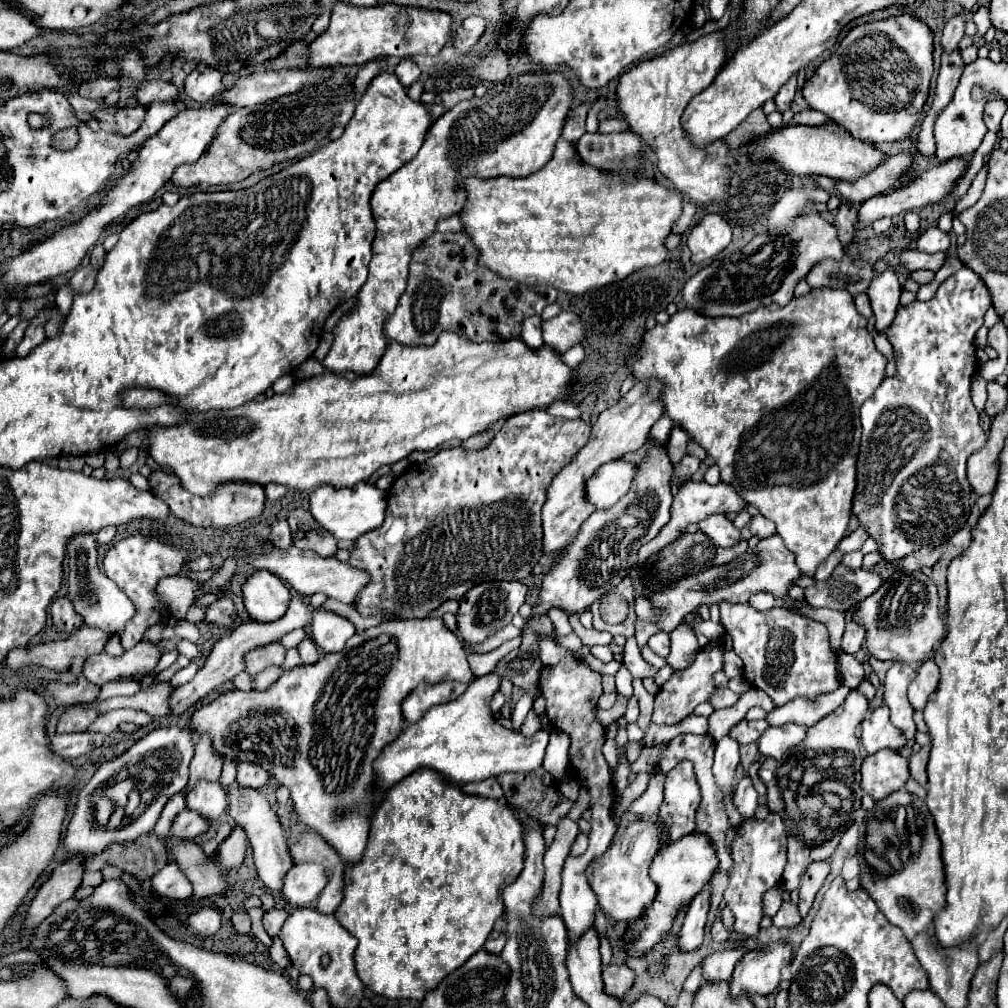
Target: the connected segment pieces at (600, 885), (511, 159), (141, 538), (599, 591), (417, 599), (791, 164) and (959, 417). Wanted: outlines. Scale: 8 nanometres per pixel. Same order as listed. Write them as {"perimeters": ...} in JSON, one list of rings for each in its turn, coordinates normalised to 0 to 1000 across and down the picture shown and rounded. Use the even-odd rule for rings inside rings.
{"perimeters":[[[[632,814],[624,818],[616,828],[612,828],[612,832],[600,844],[600,848],[590,852],[590,856],[582,864],[582,870],[588,886],[592,888],[594,900],[602,910],[606,910],[608,914],[628,916],[644,902],[648,890],[652,888],[652,878],[644,870],[644,858],[650,852],[652,844],[654,844],[652,818],[648,814]]],[[[533,70],[513,76],[509,82],[493,82],[477,98],[453,102],[426,126],[414,156],[370,189],[368,207],[374,229],[366,275],[354,291],[356,303],[350,313],[340,314],[332,324],[330,344],[320,356],[322,366],[366,370],[374,364],[384,346],[380,322],[402,289],[410,247],[432,229],[436,217],[455,211],[461,201],[461,191],[449,186],[459,176],[523,176],[535,170],[547,158],[566,106],[568,88],[561,74],[557,70]]],[[[130,531],[126,535],[116,537],[104,551],[102,555],[102,568],[124,586],[124,590],[130,594],[130,598],[136,602],[136,612],[132,612],[126,620],[124,626],[118,626],[118,636],[124,644],[130,644],[134,638],[138,638],[144,630],[144,626],[154,620],[154,618],[164,618],[170,614],[168,600],[160,598],[156,592],[156,578],[162,572],[170,570],[180,570],[189,557],[191,543],[182,541],[182,539],[172,539],[168,535],[156,535],[150,531]]],[[[650,441],[630,463],[632,471],[628,473],[628,483],[622,487],[622,491],[616,493],[606,505],[584,511],[584,515],[576,521],[572,535],[561,543],[561,553],[545,564],[539,574],[535,598],[529,602],[529,610],[541,610],[549,602],[566,608],[582,604],[588,596],[598,592],[624,570],[634,543],[646,537],[656,523],[664,519],[664,503],[668,495],[664,477],[668,471],[668,461],[664,459],[662,447]]],[[[527,406],[507,412],[481,445],[443,445],[432,449],[418,461],[408,461],[384,487],[386,503],[380,521],[352,537],[354,543],[346,559],[368,570],[368,578],[354,590],[354,604],[366,610],[376,602],[398,612],[420,614],[439,596],[455,596],[471,578],[521,574],[539,551],[537,503],[541,499],[541,487],[549,473],[584,438],[584,430],[586,424],[578,416],[563,418],[543,412],[539,406]],[[499,499],[503,507],[497,505]]],[[[820,120],[809,126],[781,124],[777,128],[771,128],[765,134],[755,136],[751,140],[747,158],[769,158],[783,174],[791,174],[791,176],[818,174],[824,178],[838,178],[846,182],[854,174],[858,174],[858,170],[864,170],[866,166],[874,164],[874,160],[880,158],[880,152],[870,148],[868,144],[846,138],[832,122]]],[[[953,265],[932,283],[924,299],[894,303],[886,320],[878,326],[882,340],[894,356],[890,358],[890,372],[880,374],[854,404],[856,434],[846,493],[846,509],[852,513],[854,523],[870,537],[872,549],[878,555],[896,555],[918,541],[932,543],[959,519],[963,481],[957,473],[957,457],[979,438],[971,422],[971,408],[961,392],[963,374],[969,366],[965,336],[981,305],[983,295],[977,281],[963,267]]]]}

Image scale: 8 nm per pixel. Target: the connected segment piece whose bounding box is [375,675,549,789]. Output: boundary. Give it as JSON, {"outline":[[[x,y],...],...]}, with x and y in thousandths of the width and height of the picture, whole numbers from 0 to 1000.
{"outline":[[[493,670],[473,672],[455,693],[432,699],[422,707],[420,713],[404,719],[398,731],[384,739],[378,751],[372,755],[374,779],[386,783],[390,777],[420,761],[439,767],[449,777],[473,777],[499,767],[525,767],[535,763],[545,737],[545,727],[535,725],[523,733],[515,725],[495,719],[483,701],[483,695],[493,688],[493,684]]]}

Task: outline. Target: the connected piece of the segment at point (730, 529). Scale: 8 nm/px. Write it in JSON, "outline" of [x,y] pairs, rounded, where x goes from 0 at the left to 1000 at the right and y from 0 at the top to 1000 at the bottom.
{"outline":[[[709,509],[693,517],[693,525],[713,543],[727,543],[735,535],[733,525],[717,509]]]}

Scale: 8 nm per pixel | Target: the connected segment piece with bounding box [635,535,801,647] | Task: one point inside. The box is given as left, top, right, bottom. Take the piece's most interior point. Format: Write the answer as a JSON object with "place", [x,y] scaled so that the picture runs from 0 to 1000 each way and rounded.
{"place":[764,563]}

